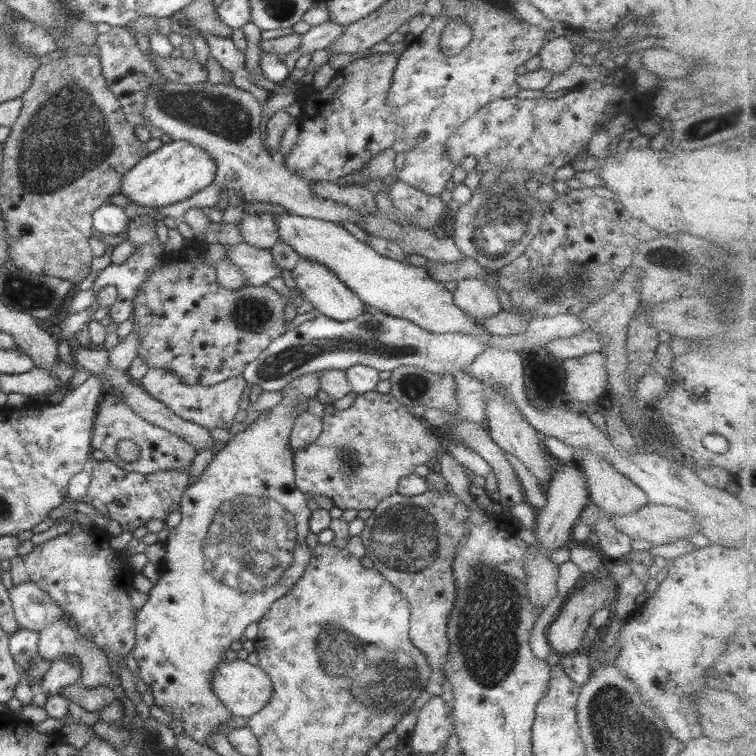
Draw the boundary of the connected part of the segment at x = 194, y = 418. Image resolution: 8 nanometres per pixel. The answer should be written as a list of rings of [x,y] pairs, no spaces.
[[[148,368],[140,379],[140,385],[151,398],[157,399],[165,405],[175,416],[195,423],[203,428],[226,428],[233,424],[235,413],[240,410],[240,402],[249,398],[249,384],[241,375],[231,377],[223,382],[211,386],[201,384],[181,384],[174,375],[162,368]]]

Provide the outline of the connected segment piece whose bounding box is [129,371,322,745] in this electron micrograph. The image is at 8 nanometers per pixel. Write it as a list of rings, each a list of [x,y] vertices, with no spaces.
[[[315,371],[301,375],[287,383],[281,388],[283,397],[279,403],[272,408],[267,409],[267,414],[260,414],[255,422],[241,431],[237,432],[225,444],[219,445],[214,452],[211,461],[203,468],[199,478],[191,481],[188,488],[184,491],[183,499],[179,501],[179,512],[181,516],[180,522],[173,528],[168,530],[168,535],[165,537],[163,547],[165,547],[165,558],[158,564],[159,576],[153,587],[148,592],[146,601],[138,608],[136,612],[135,623],[135,644],[130,650],[129,659],[132,669],[143,683],[151,688],[154,705],[161,708],[162,711],[171,715],[173,719],[181,722],[184,735],[199,744],[205,744],[205,739],[214,733],[220,733],[223,737],[228,737],[230,729],[227,728],[227,721],[230,719],[230,713],[225,706],[213,695],[211,672],[217,668],[217,664],[225,660],[223,653],[229,648],[231,642],[235,642],[243,634],[245,626],[251,622],[259,622],[261,616],[270,607],[270,604],[275,599],[280,599],[285,593],[289,592],[290,588],[299,577],[301,572],[305,570],[307,562],[310,558],[310,549],[305,544],[305,537],[310,534],[308,522],[312,511],[305,504],[305,496],[297,490],[294,483],[294,470],[292,463],[292,453],[289,451],[288,438],[293,424],[293,416],[295,416],[295,406],[299,406],[301,402],[307,402],[309,398],[313,398],[319,392],[319,379],[322,371]]]

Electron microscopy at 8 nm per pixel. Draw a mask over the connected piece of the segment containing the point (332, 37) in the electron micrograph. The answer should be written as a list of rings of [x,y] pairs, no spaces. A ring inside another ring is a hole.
[[[331,20],[323,22],[314,27],[310,27],[304,34],[301,35],[301,41],[295,51],[279,55],[279,60],[291,71],[295,60],[303,54],[313,52],[313,50],[329,50],[329,45],[337,40],[339,34],[343,33],[343,26],[335,24]]]

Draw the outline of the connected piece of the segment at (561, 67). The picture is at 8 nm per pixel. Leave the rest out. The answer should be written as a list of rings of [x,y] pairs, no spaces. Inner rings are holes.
[[[552,35],[539,48],[537,56],[541,60],[541,69],[557,76],[575,63],[575,45],[569,41],[568,37]]]

